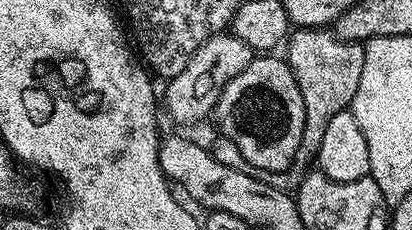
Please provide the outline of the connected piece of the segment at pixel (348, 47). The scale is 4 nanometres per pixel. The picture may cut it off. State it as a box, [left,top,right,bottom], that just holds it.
[212,28,365,191]

